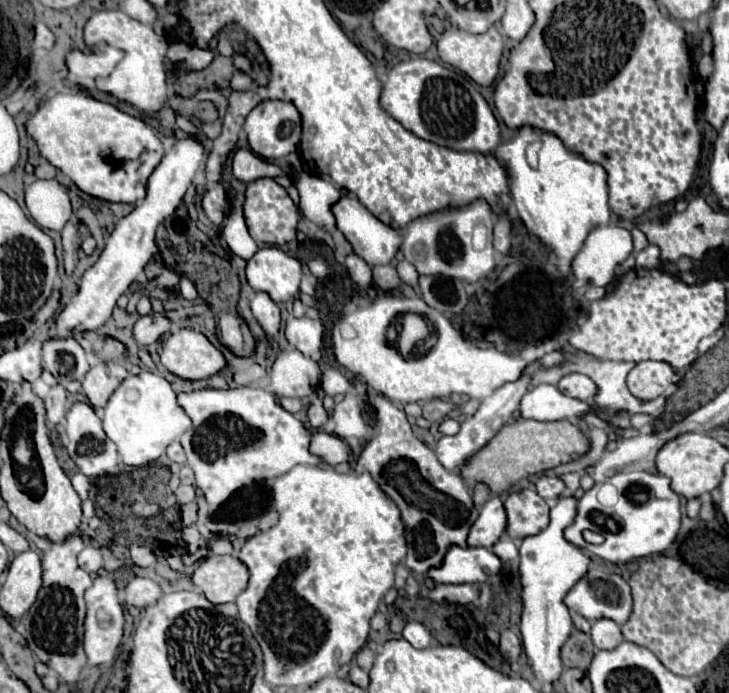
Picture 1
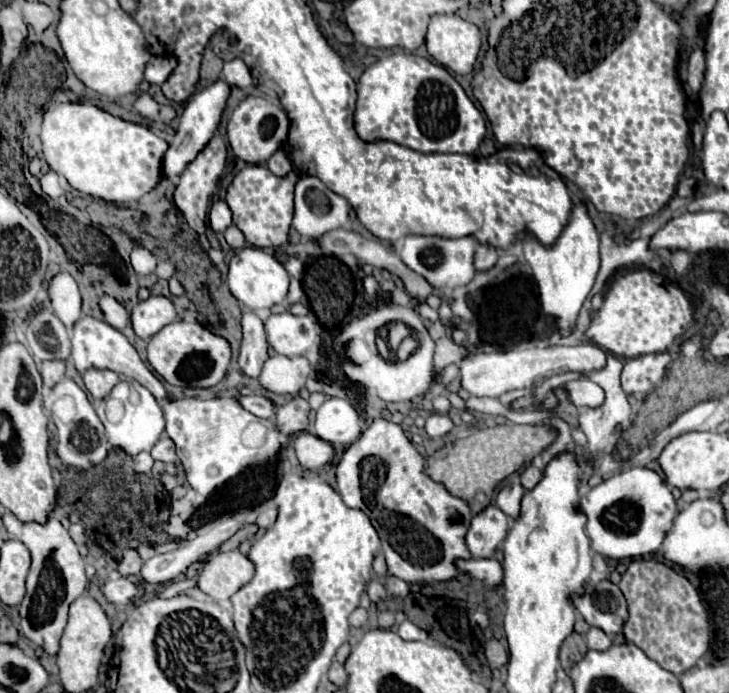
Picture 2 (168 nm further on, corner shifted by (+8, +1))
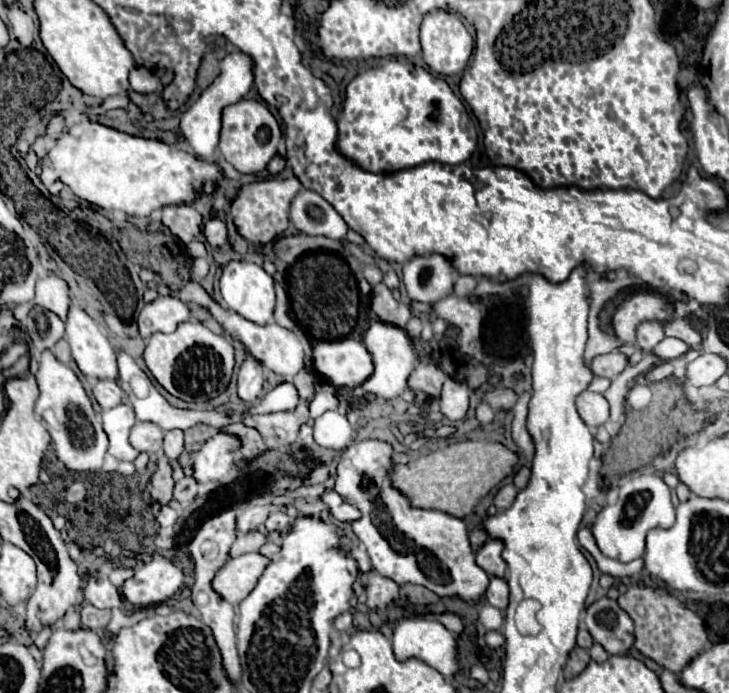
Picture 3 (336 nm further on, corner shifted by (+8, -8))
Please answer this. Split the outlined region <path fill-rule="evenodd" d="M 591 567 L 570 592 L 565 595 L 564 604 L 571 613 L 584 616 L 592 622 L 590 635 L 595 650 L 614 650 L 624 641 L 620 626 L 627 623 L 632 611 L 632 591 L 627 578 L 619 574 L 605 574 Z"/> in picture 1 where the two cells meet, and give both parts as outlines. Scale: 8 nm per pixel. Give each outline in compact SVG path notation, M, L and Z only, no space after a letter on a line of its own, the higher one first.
M591 567L585 577L581 578L570 592L565 595L564 604L571 613L584 616L589 622L596 622L600 618L607 618L623 626L630 618L632 611L632 591L627 578L621 578L619 574L605 574L601 570Z
M607 618L593 622L590 635L595 650L614 650L624 641L620 626Z

